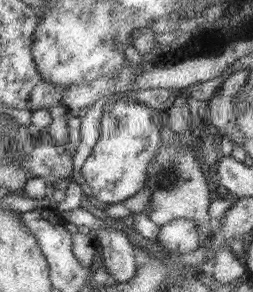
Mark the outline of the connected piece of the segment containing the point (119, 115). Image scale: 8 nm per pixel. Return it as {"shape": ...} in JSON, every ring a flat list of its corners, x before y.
{"shape":[[118,94,109,98,100,121,98,142,81,167,81,176,92,189,91,197,109,205,123,203,146,186,150,162,161,151,161,114,133,98]]}

